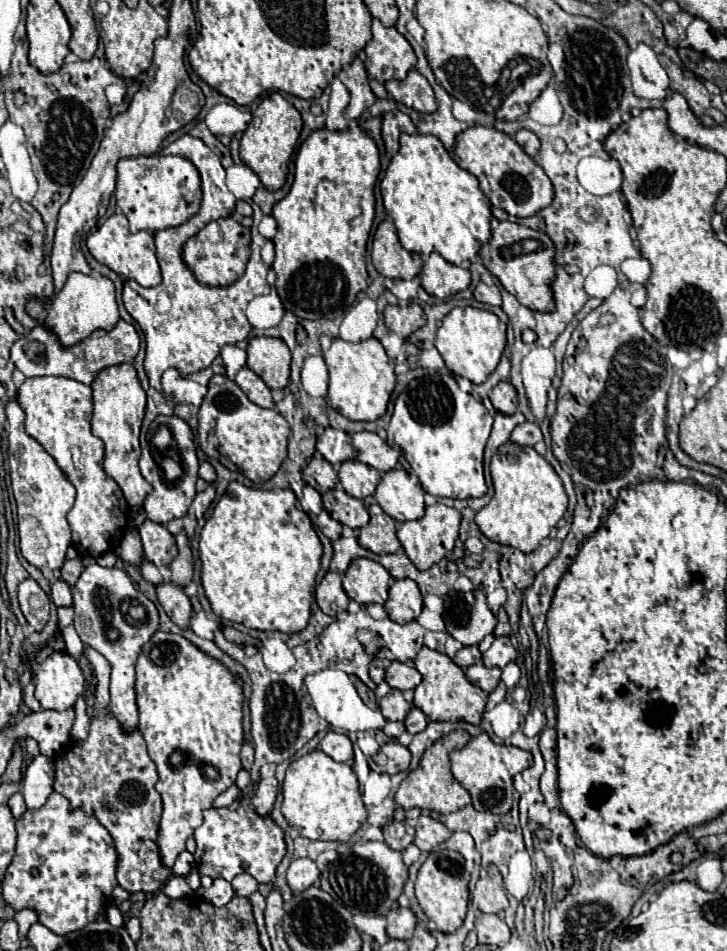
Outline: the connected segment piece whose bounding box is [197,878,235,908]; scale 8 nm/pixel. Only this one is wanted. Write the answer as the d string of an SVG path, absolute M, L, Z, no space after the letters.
M217 878L211 888L199 888L197 894L203 896L207 902L211 902L211 904L217 906L217 908L229 904L229 900L235 896L231 884L229 884L227 880L223 880L223 878Z

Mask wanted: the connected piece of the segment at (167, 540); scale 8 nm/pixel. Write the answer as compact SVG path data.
M145 520L145 524L141 526L141 540L143 540L143 548L145 548L147 560L153 562L159 568L161 566L169 566L173 562L173 558L177 556L175 538L161 524Z

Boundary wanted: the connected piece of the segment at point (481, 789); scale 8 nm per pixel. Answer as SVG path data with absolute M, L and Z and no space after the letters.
M483 732L463 750L451 754L451 772L457 782L471 794L473 808L479 812L507 814L513 808L513 776L533 764L533 756L517 746L499 746Z

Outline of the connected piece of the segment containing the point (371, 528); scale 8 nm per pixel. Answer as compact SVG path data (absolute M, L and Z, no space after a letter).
M377 504L369 506L371 520L359 530L359 544L373 554L393 554L399 550L399 540L395 536L395 520L389 518Z

